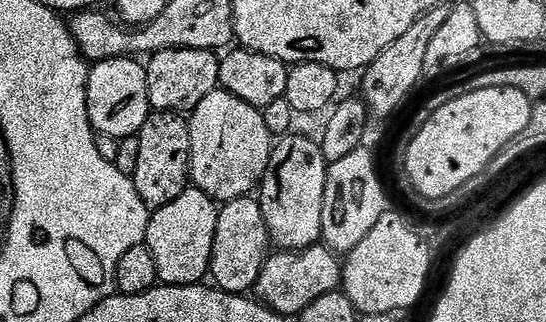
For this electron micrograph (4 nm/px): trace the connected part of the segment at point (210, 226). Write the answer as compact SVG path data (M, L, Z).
M188 187L173 203L152 212L145 244L153 255L153 263L157 263L162 284L197 285L210 274L218 214L216 202L194 187Z

